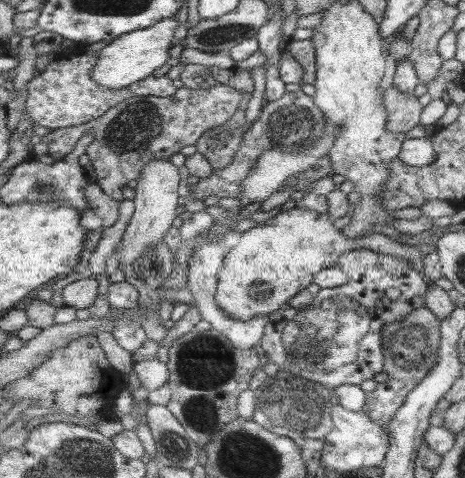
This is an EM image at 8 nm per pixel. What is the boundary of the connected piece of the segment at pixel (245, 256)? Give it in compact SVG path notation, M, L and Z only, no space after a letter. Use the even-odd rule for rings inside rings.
M294 206L288 211L278 213L264 223L253 227L242 234L238 244L225 257L222 271L219 273L219 286L216 292L218 305L231 318L250 321L259 315L270 315L296 297L302 290L314 283L318 272L325 268L340 265L340 256L353 249L369 249L382 254L398 256L403 246L385 239L381 234L370 234L367 237L349 239L341 230L335 228L334 219L329 213Z

